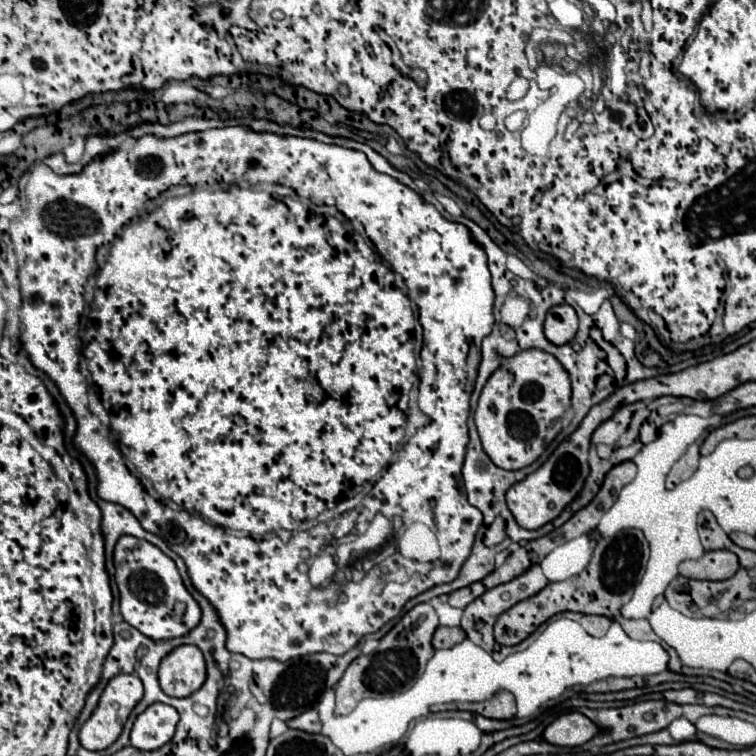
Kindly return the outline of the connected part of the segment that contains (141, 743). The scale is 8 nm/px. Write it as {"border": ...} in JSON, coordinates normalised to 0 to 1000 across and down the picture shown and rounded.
{"border":[[[201,931],[196,934],[177,955],[175,971],[172,971],[172,984],[183,992],[206,992],[222,984],[233,968],[238,947],[233,937],[222,931]]]}

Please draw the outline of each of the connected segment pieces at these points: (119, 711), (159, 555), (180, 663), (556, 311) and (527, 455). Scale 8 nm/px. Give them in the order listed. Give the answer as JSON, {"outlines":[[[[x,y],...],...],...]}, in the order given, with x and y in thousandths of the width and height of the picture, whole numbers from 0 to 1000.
{"outlines":[[[[156,892],[153,897],[148,897],[143,902],[143,907],[138,910],[124,944],[106,963],[106,984],[122,995],[132,995],[132,992],[140,992],[143,987],[148,987],[156,979],[172,942],[188,926],[188,918],[190,918],[190,907],[185,905],[185,897],[180,892]]],[[[161,709],[151,728],[151,749],[159,780],[159,810],[169,825],[198,847],[228,847],[259,831],[265,823],[265,802],[246,780],[230,741],[212,725],[177,709]]],[[[235,854],[209,886],[212,910],[230,923],[246,923],[272,902],[272,876],[259,854]]],[[[751,402],[733,405],[722,415],[720,442],[722,442],[722,447],[730,455],[743,458],[743,455],[757,452],[759,444],[762,444],[762,439],[765,439],[765,418],[762,418],[759,407],[754,407]]],[[[693,463],[661,484],[643,505],[627,557],[646,606],[667,622],[701,616],[738,577],[743,548],[754,537],[754,500],[743,481],[725,466]]]]}

